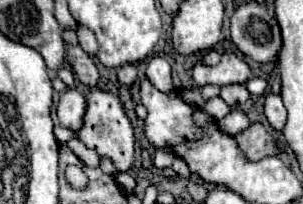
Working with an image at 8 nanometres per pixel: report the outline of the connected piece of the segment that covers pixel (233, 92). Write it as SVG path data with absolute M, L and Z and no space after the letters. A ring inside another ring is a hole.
M225 85L225 87L221 87L219 95L223 97L223 101L229 107L237 107L249 99L249 91L245 85Z

